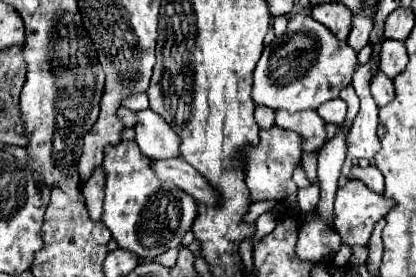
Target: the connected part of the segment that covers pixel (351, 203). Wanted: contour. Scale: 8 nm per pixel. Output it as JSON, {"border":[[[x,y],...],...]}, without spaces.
{"border":[[[349,179],[349,183],[345,187],[339,187],[336,192],[334,202],[334,220],[333,225],[337,229],[337,233],[341,233],[343,243],[347,245],[367,245],[373,225],[383,219],[389,209],[393,207],[391,199],[385,199],[383,195],[367,189],[365,183],[357,181],[357,179]]]}

